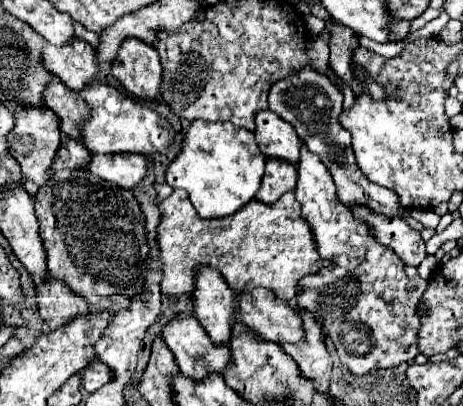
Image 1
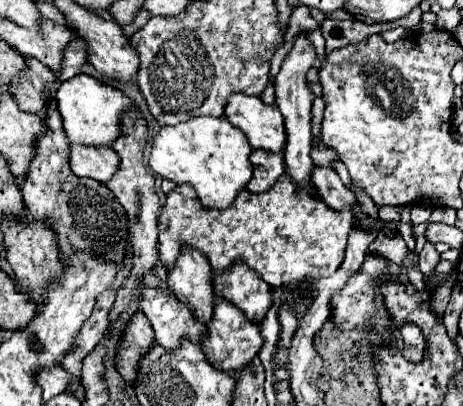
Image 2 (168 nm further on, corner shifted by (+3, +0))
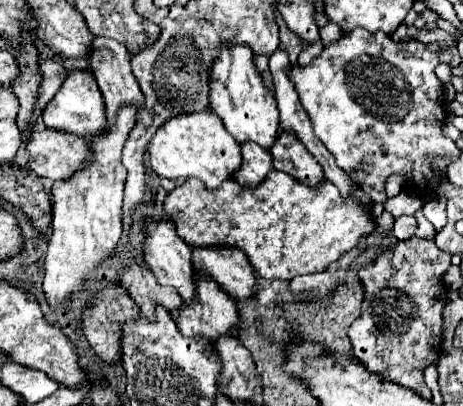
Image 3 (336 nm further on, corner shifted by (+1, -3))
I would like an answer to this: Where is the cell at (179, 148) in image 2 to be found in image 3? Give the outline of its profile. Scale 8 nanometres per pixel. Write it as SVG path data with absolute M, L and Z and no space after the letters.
M214 112L182 114L168 120L150 140L148 154L150 166L160 178L198 178L208 190L216 190L224 180L234 176L238 166L242 166L240 144L226 132L222 120Z

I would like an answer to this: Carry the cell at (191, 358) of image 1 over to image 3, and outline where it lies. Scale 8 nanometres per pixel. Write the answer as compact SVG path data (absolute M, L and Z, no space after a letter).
M138 264L126 266L120 274L120 282L128 290L132 300L140 306L142 316L150 322L154 322L156 318L154 314L156 306L164 306L168 312L174 312L186 306L174 288L158 284L154 274L144 266L138 266Z

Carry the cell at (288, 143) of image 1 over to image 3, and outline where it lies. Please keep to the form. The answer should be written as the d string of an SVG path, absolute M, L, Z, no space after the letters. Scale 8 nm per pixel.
M232 46L224 48L212 68L210 78L210 110L218 114L226 126L226 130L234 136L238 144L242 142L256 142L262 148L270 150L270 146L278 138L280 118L274 94L262 84L262 78L252 62L250 46Z

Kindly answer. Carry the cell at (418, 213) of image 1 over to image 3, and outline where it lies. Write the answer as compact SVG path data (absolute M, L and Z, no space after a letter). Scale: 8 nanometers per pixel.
M436 198L434 202L426 202L422 212L438 232L446 226L446 198Z

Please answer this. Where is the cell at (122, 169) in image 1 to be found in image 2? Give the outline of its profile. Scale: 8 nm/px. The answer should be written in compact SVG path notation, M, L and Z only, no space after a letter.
M70 143L70 169L78 177L106 183L118 169L118 155L110 147L88 147Z

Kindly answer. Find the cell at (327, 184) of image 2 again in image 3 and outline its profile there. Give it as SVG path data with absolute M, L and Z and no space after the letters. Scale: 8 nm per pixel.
M282 132L276 138L270 152L274 158L274 168L290 174L298 182L314 188L326 182L326 176L322 174L322 166L318 166L316 158L310 158L306 146L302 146L302 142L298 142L292 134Z

